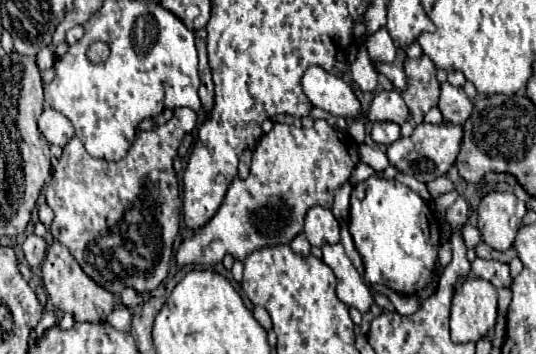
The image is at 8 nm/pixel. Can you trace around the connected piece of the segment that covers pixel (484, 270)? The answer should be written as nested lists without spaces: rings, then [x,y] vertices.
[[[476,258],[472,262],[472,272],[474,278],[482,278],[488,282],[496,282],[496,288],[500,286],[510,286],[510,274],[508,274],[508,264],[500,264],[496,260],[482,260]]]

